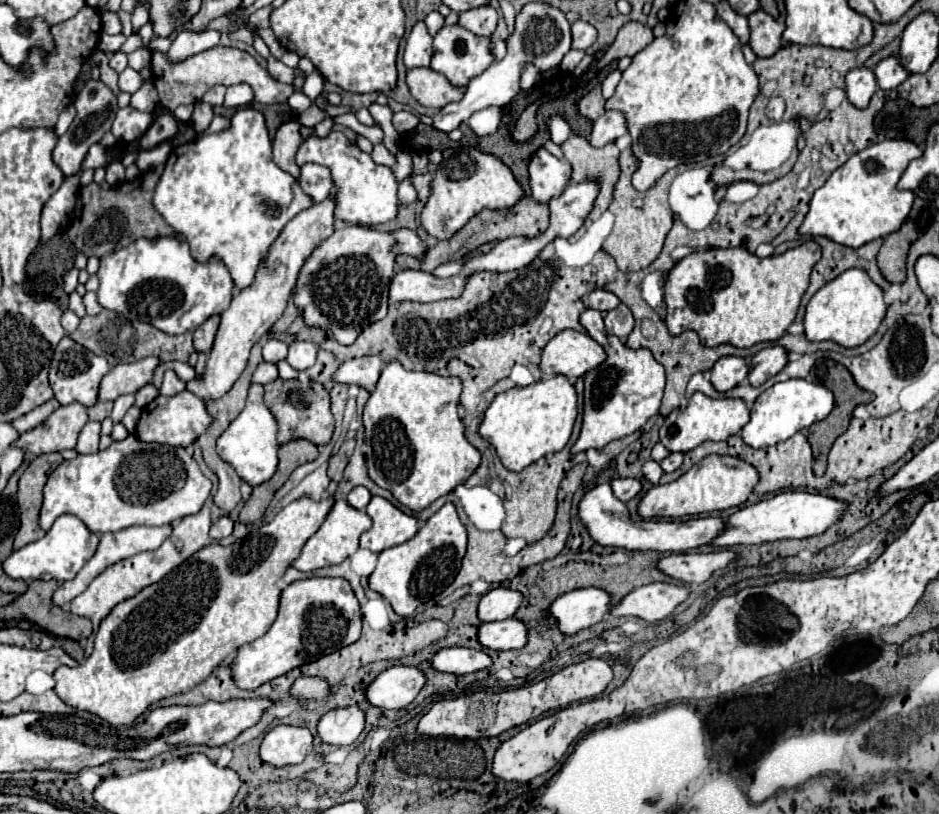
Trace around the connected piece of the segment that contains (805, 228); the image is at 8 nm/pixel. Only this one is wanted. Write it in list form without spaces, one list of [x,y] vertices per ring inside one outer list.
[[[886,139],[882,143],[866,147],[864,151],[858,151],[842,167],[838,167],[814,193],[810,211],[798,231],[802,235],[828,237],[852,249],[898,231],[910,213],[914,193],[898,191],[896,183],[906,165],[920,155],[920,147],[908,139]]]

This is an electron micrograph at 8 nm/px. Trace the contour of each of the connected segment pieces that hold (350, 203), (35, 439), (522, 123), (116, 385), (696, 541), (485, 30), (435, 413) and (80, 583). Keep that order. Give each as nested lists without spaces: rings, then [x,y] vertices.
[[[332,129],[326,137],[316,137],[316,135],[306,137],[298,149],[296,163],[298,165],[320,163],[332,171],[332,181],[336,187],[336,193],[334,193],[336,219],[342,219],[344,223],[354,223],[354,225],[376,225],[396,217],[398,183],[392,169],[386,165],[376,165],[372,157],[360,151],[352,141],[348,141],[344,133]]]
[[[70,403],[66,407],[58,407],[44,421],[44,425],[38,425],[32,431],[22,433],[18,441],[14,441],[14,447],[30,451],[34,455],[74,449],[86,421],[88,413],[84,405]]]
[[[528,107],[520,119],[516,121],[514,129],[512,129],[512,139],[516,141],[524,141],[524,139],[530,139],[532,135],[538,133],[538,123],[536,123],[536,111],[532,107]]]
[[[146,357],[136,363],[116,365],[104,379],[98,391],[98,401],[114,401],[120,395],[136,393],[140,387],[152,381],[152,371],[160,363],[156,357]]]
[[[600,483],[584,493],[578,505],[578,517],[584,523],[590,537],[604,547],[622,547],[630,551],[672,551],[682,553],[700,545],[710,545],[712,539],[724,531],[724,519],[720,517],[694,517],[688,521],[642,521],[636,523],[626,503],[614,497],[610,483]]]
[[[482,5],[478,9],[464,11],[460,13],[460,19],[458,19],[460,27],[480,37],[490,37],[496,29],[496,23],[498,23],[498,11],[492,5]]]
[[[392,361],[384,367],[364,407],[366,443],[372,447],[368,475],[412,511],[422,511],[438,497],[454,491],[480,465],[480,453],[466,441],[464,423],[458,415],[460,391],[462,381],[458,377],[408,371]]]
[[[132,525],[132,527],[126,527],[122,531],[116,531],[116,533],[104,533],[100,537],[100,543],[98,543],[98,549],[96,553],[92,555],[92,559],[78,571],[78,575],[70,581],[64,581],[62,585],[58,585],[58,589],[54,591],[54,603],[58,607],[66,607],[76,595],[80,595],[96,575],[100,575],[108,565],[116,563],[116,561],[122,561],[126,557],[132,557],[136,553],[142,553],[142,551],[152,551],[152,549],[158,549],[164,539],[172,533],[172,527],[170,525],[160,525],[160,527],[148,527],[148,525]]]

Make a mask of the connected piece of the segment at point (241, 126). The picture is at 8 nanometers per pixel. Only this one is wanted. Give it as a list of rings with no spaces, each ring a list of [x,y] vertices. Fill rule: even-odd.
[[[250,107],[238,109],[230,117],[228,129],[178,147],[168,157],[164,173],[154,191],[156,211],[178,235],[184,235],[194,259],[206,263],[210,257],[220,257],[238,289],[254,283],[254,273],[266,259],[266,253],[270,253],[270,245],[276,241],[278,233],[282,233],[282,229],[294,215],[308,209],[310,205],[314,205],[314,201],[302,191],[298,179],[282,171],[272,161],[272,141],[268,137],[264,115]]]

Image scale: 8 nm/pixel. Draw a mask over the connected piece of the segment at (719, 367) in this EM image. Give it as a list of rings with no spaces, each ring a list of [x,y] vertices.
[[[722,357],[710,369],[710,375],[718,391],[728,391],[748,377],[748,363],[742,357]]]

